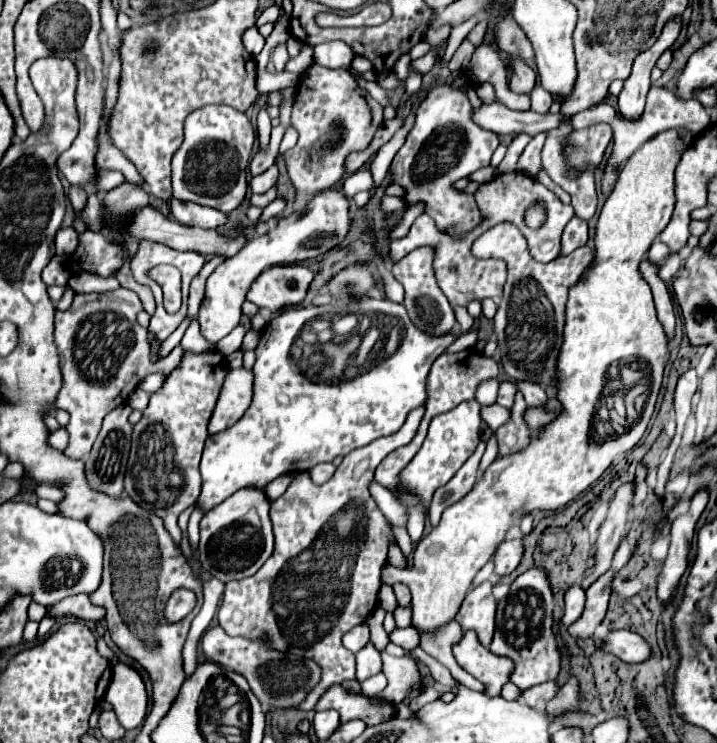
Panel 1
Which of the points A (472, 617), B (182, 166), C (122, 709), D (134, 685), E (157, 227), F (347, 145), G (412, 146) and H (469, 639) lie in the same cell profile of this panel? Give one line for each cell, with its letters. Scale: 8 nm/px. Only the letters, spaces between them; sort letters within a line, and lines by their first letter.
A
B
C D
E
F
G
H

